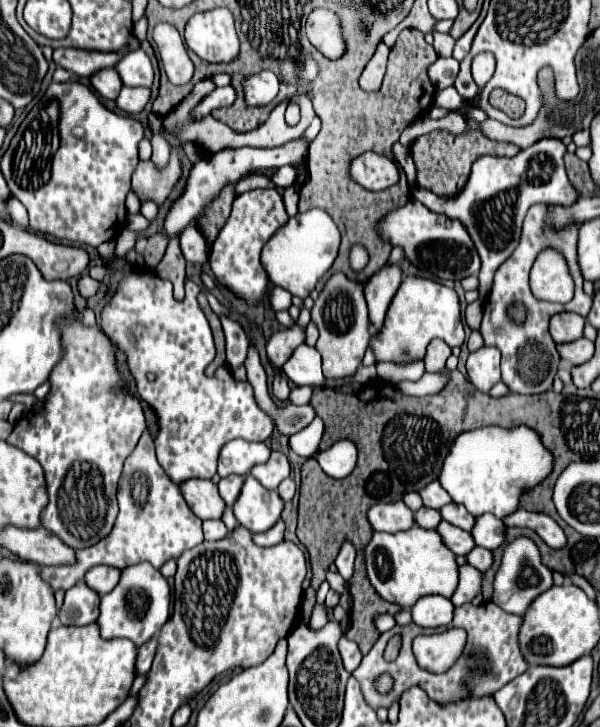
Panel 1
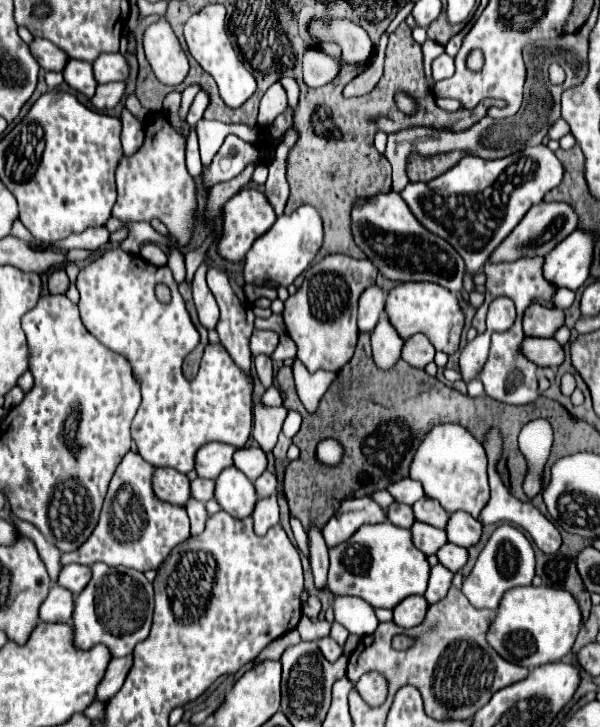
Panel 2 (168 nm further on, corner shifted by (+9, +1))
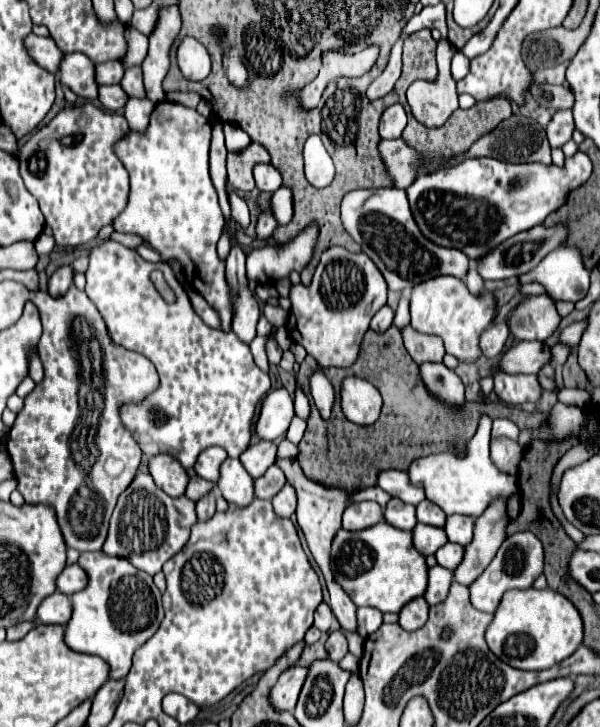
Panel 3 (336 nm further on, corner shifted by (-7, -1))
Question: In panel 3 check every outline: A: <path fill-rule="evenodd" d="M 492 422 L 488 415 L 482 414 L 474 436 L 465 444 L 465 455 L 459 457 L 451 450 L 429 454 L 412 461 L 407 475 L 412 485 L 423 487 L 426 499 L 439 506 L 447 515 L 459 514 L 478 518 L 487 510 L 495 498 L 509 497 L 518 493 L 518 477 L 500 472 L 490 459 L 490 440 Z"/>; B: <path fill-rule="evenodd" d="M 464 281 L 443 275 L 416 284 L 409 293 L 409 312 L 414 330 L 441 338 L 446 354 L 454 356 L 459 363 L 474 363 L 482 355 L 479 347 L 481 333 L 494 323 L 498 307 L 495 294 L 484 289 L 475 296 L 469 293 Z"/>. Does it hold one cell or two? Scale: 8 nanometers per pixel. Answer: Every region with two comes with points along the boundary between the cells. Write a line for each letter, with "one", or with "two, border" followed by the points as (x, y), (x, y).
A: one
B: one

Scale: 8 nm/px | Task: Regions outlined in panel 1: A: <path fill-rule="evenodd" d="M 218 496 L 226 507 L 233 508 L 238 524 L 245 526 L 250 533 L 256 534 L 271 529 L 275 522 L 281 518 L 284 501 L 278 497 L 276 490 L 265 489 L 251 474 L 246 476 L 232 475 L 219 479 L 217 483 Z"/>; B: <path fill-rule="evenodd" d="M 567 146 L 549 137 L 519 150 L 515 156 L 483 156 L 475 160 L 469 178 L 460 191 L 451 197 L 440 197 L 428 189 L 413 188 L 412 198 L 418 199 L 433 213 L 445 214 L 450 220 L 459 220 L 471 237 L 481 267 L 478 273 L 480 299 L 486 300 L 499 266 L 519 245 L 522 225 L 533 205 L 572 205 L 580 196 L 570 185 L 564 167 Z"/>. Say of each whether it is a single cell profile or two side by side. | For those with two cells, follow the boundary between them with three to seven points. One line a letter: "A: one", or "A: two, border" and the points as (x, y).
A: two, border (245, 476), (239, 492), (232, 507)
B: one

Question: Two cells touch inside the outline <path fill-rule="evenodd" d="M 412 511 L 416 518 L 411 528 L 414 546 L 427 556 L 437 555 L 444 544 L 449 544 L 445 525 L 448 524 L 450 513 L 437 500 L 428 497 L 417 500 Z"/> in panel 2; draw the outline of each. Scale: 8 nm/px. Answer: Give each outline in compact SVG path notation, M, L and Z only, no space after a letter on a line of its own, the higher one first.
M428 497L417 500L412 506L412 511L417 522L425 522L432 527L441 529L445 529L450 516L450 513L437 503L437 500Z
M415 522L411 528L414 546L423 554L437 555L444 544L449 544L445 529L435 528L425 522Z

